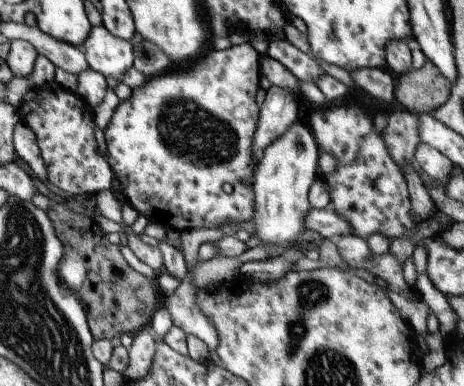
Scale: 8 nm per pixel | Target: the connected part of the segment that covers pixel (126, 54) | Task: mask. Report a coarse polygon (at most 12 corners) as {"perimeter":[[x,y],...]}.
{"perimeter":[[92,26],[81,49],[106,79],[132,66],[133,43]]}

